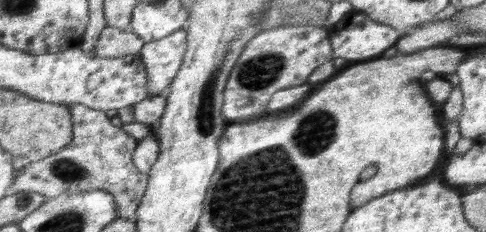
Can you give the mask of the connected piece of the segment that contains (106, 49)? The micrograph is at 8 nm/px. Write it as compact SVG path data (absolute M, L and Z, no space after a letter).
M106 26L100 35L97 57L114 59L127 55L140 55L146 42L134 31Z

